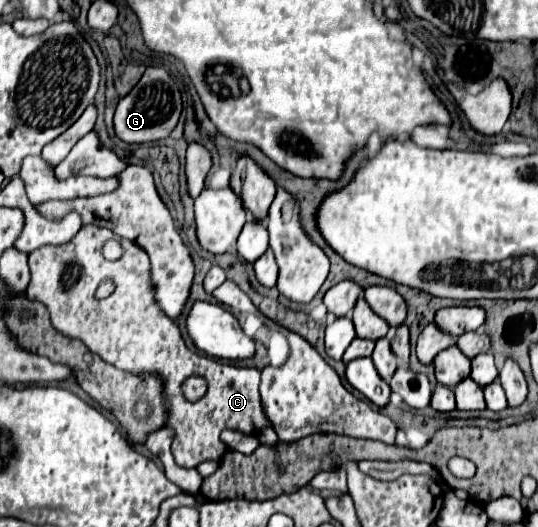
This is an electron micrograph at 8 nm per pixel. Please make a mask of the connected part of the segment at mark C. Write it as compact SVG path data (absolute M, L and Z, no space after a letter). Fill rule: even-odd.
M83 226L67 244L59 246L43 246L29 254L29 268L31 268L31 284L27 288L27 298L37 300L47 306L51 324L57 332L61 332L67 338L81 340L91 352L99 354L107 364L129 372L133 376L159 376L163 380L163 400L167 408L167 422L165 428L171 428L175 432L171 450L173 458L183 468L195 468L205 460L221 460L221 456L227 452L227 444L219 440L219 434L223 430L237 430L247 436L259 434L263 428L273 426L263 410L263 402L259 396L259 380L261 372L257 368L241 368L241 366L229 366L221 364L215 358L199 356L191 352L177 328L173 328L173 320L167 318L163 312L159 312L157 304L153 302L153 288L149 280L149 260L145 252L139 252L135 244L129 240L123 240L115 236L113 232L107 232L107 228L95 228L95 226ZM107 240L117 240L123 248L123 256L119 260L107 260L103 258L101 250ZM103 280L113 280L115 292L103 300L95 298L97 286ZM187 374L201 374L205 376L209 390L205 398L197 402L189 402L181 392L181 382L187 378Z

